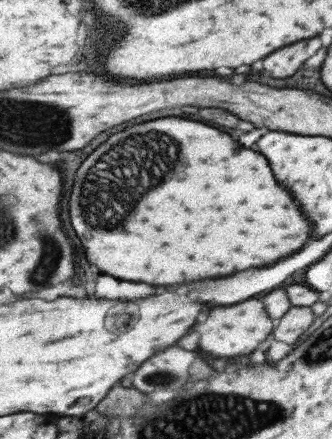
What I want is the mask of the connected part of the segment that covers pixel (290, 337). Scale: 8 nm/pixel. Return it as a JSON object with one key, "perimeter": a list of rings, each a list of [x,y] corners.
{"perimeter":[[[292,306],[281,318],[275,320],[271,337],[277,342],[292,346],[305,329],[313,322],[315,316],[306,306]]]}

